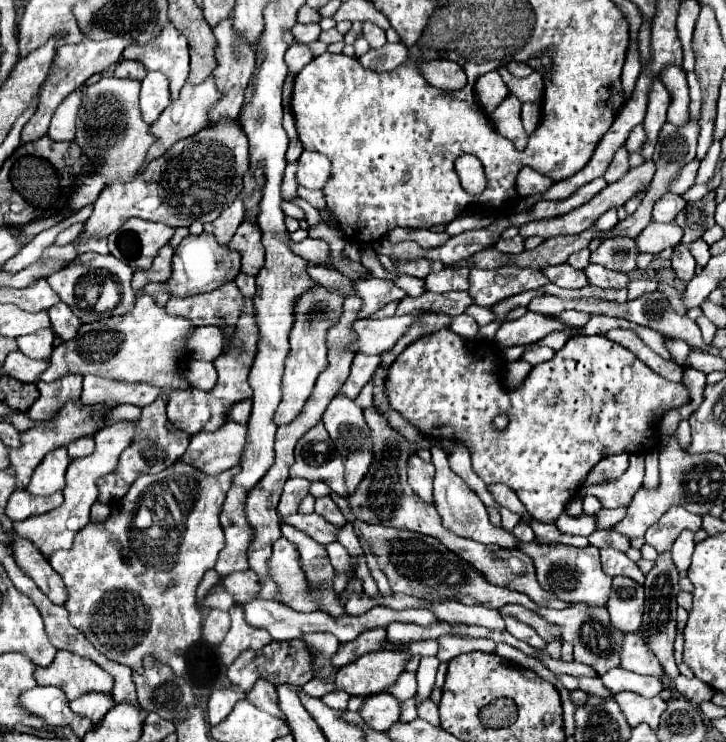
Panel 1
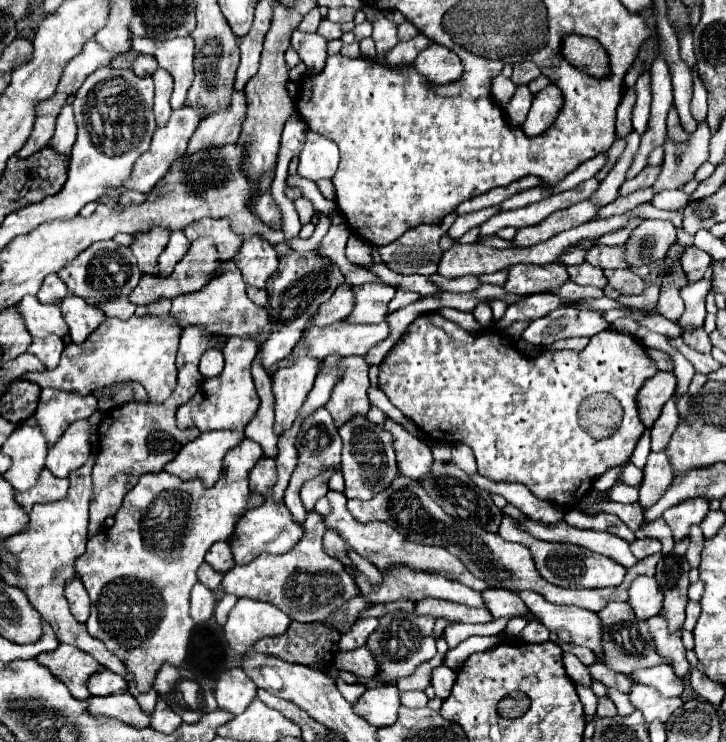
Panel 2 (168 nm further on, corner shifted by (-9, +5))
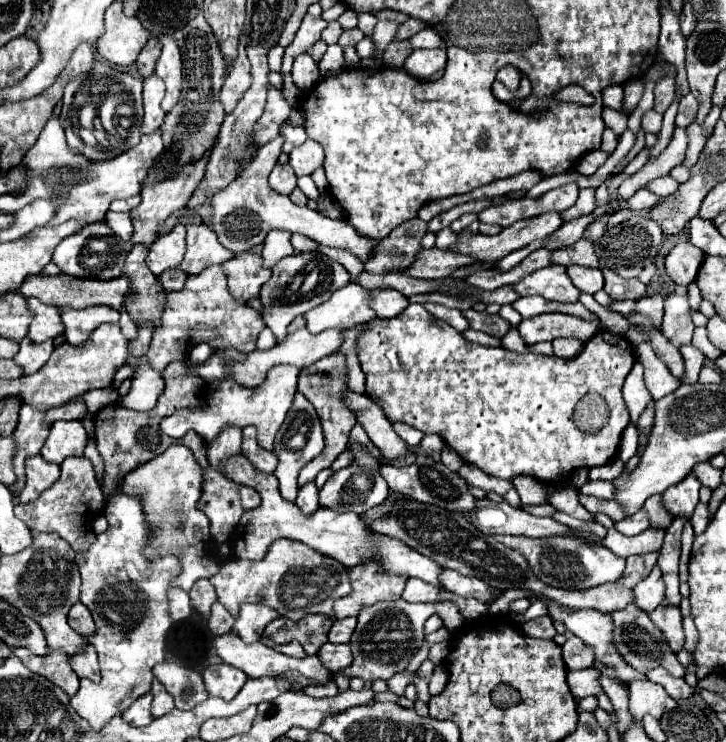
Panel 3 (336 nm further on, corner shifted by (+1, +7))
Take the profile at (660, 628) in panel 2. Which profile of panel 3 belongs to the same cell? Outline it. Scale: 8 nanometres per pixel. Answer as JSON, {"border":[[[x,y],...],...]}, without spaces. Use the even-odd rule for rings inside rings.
{"border":[[[657,606],[651,614],[649,614],[651,622],[663,632],[663,636],[667,638],[671,650],[677,654],[685,642],[683,630],[681,630],[681,612],[677,606]]]}

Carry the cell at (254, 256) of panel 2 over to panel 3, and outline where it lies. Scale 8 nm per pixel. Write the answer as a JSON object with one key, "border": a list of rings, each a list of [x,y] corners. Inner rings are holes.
{"border":[[[241,252],[235,254],[229,262],[221,264],[227,280],[229,290],[239,302],[247,302],[253,296],[259,296],[259,288],[269,280],[271,270],[263,268],[261,254],[255,252]]]}

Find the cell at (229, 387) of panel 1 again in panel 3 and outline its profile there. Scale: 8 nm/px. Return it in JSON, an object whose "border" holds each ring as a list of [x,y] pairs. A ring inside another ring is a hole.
{"border":[[[281,364],[281,366],[273,366],[269,370],[265,382],[261,386],[257,386],[257,390],[237,384],[233,376],[227,376],[223,380],[213,380],[213,382],[209,382],[209,390],[207,390],[207,398],[205,398],[203,406],[199,404],[197,408],[177,410],[175,416],[163,418],[161,430],[171,438],[183,438],[187,430],[195,430],[205,442],[213,442],[213,438],[217,438],[217,434],[225,426],[243,428],[243,426],[253,424],[259,432],[259,446],[265,450],[273,450],[275,434],[279,432],[289,408],[293,406],[297,376],[299,376],[297,366]]]}

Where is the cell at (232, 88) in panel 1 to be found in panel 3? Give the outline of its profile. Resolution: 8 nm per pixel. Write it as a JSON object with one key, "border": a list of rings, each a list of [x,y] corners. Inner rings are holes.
{"border":[[[211,150],[205,152],[203,158],[195,160],[195,162],[189,162],[185,166],[181,166],[173,176],[165,178],[165,180],[159,180],[155,184],[149,184],[141,190],[141,204],[137,208],[131,210],[131,220],[133,220],[133,226],[135,226],[135,232],[133,232],[133,238],[131,242],[145,242],[145,244],[151,244],[155,238],[157,238],[157,222],[163,222],[169,214],[173,214],[175,210],[181,210],[185,208],[189,196],[195,192],[195,188],[199,186],[199,182],[203,180],[203,174],[205,174],[205,166],[209,162],[209,156],[211,156]]]}

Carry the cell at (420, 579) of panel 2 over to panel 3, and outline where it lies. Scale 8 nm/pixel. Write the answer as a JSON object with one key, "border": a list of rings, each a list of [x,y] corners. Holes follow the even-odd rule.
{"border":[[[241,454],[241,458],[233,458],[233,462],[229,462],[229,466],[225,466],[225,474],[233,482],[241,482],[245,486],[255,488],[263,498],[263,502],[257,508],[247,510],[243,514],[241,522],[237,524],[237,530],[233,534],[233,552],[237,558],[261,560],[261,558],[265,558],[265,554],[269,552],[269,548],[275,540],[289,538],[289,540],[299,540],[299,542],[315,548],[319,554],[341,562],[345,568],[355,568],[365,562],[377,562],[385,574],[419,578],[431,586],[443,588],[443,584],[441,584],[443,568],[439,564],[435,564],[431,558],[417,554],[417,550],[405,546],[403,542],[397,542],[395,538],[385,538],[377,532],[369,532],[363,526],[363,522],[359,520],[359,516],[353,512],[339,514],[329,508],[319,508],[311,516],[301,514],[301,510],[297,510],[297,506],[293,502],[287,504],[281,498],[277,478],[273,474],[259,472],[243,454]]]}

